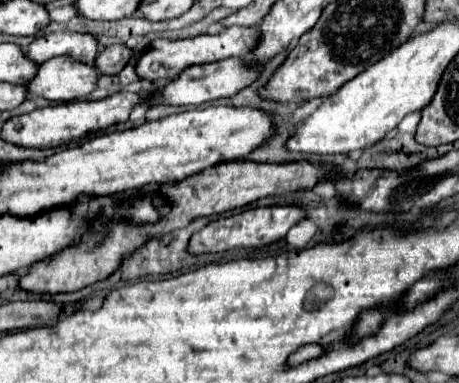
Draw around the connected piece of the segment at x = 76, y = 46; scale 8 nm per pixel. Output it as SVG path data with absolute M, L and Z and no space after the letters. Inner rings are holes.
M48 33L32 41L26 49L28 59L36 63L44 63L46 59L58 55L70 55L82 63L94 63L98 55L98 37L92 33Z

